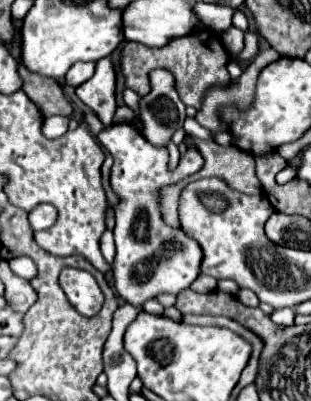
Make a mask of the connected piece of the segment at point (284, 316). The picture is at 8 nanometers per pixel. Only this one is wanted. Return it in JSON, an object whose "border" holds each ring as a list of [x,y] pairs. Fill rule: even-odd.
{"border":[[[280,308],[280,310],[274,310],[274,314],[270,316],[274,324],[280,324],[280,326],[290,326],[294,324],[294,308]]]}

